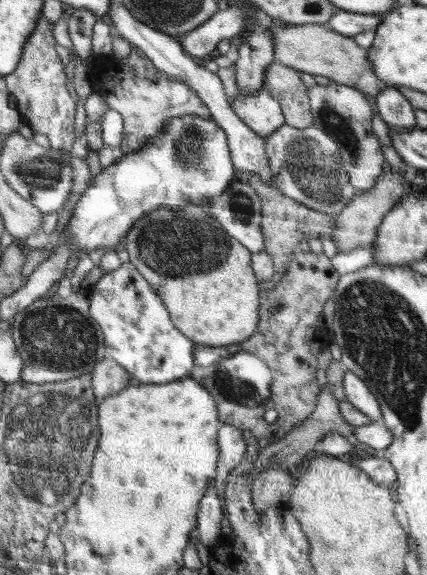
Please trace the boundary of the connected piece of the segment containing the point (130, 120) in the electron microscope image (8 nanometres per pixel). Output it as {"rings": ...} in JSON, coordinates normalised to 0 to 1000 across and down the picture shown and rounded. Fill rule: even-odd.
{"rings":[[[316,80],[307,94],[286,104],[265,97],[227,99],[204,111],[204,123],[218,143],[220,158],[232,158],[255,190],[272,191],[288,209],[288,243],[283,257],[293,268],[328,263],[375,235],[405,207],[454,200],[457,203],[496,207],[494,190],[480,184],[468,165],[429,141],[405,139],[368,120],[337,92]]]}

